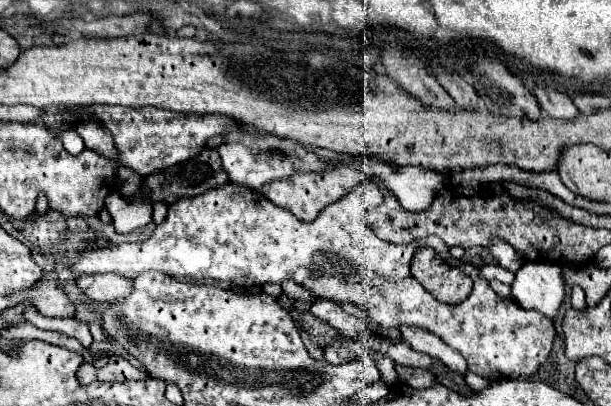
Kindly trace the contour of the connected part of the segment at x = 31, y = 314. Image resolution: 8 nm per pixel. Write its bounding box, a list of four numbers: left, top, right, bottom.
[26,308,92,348]

